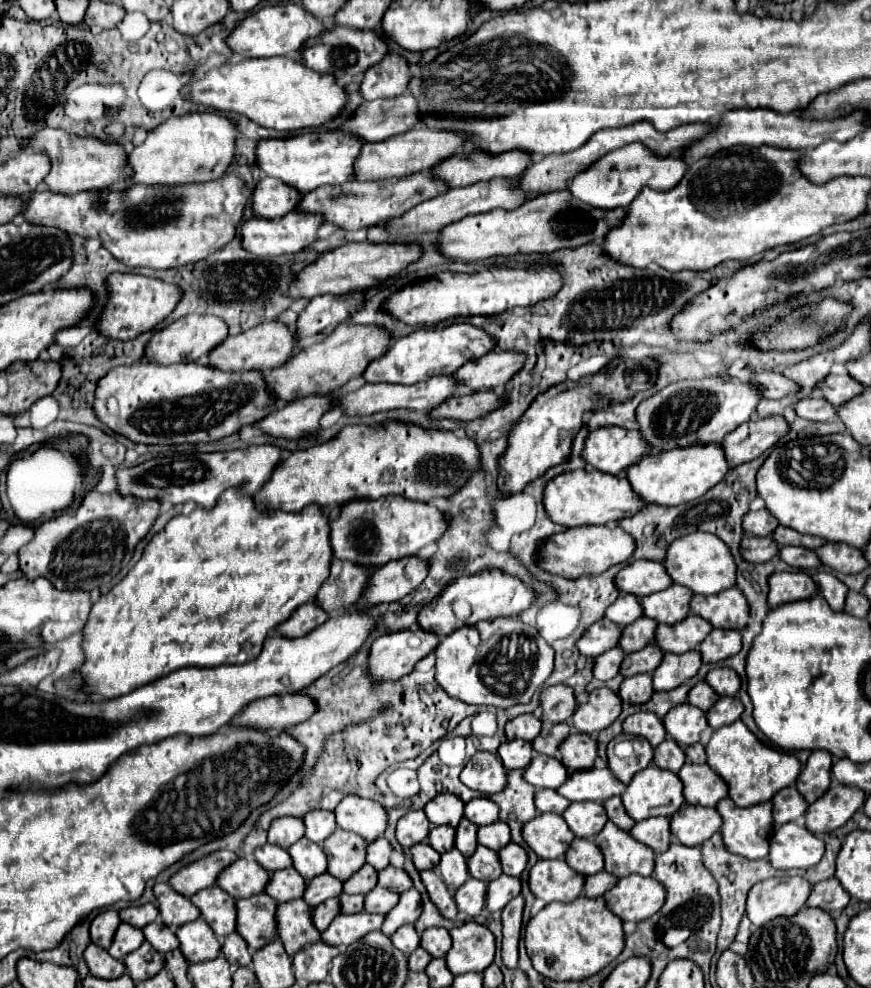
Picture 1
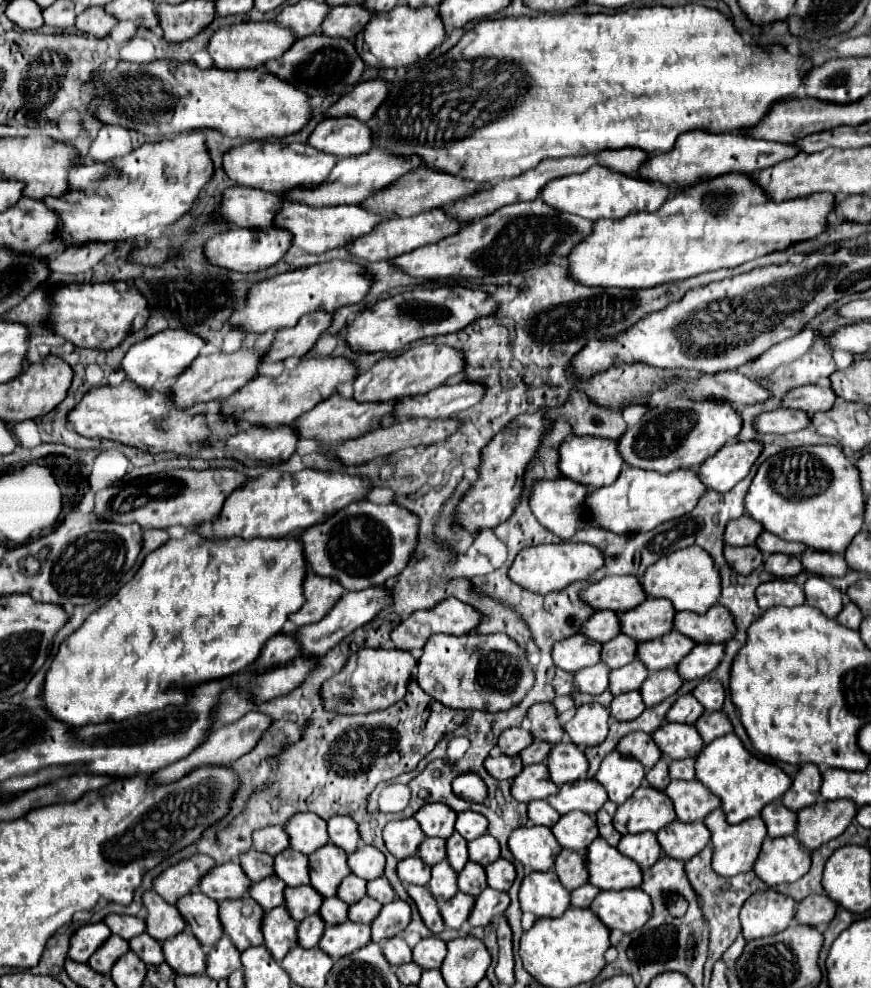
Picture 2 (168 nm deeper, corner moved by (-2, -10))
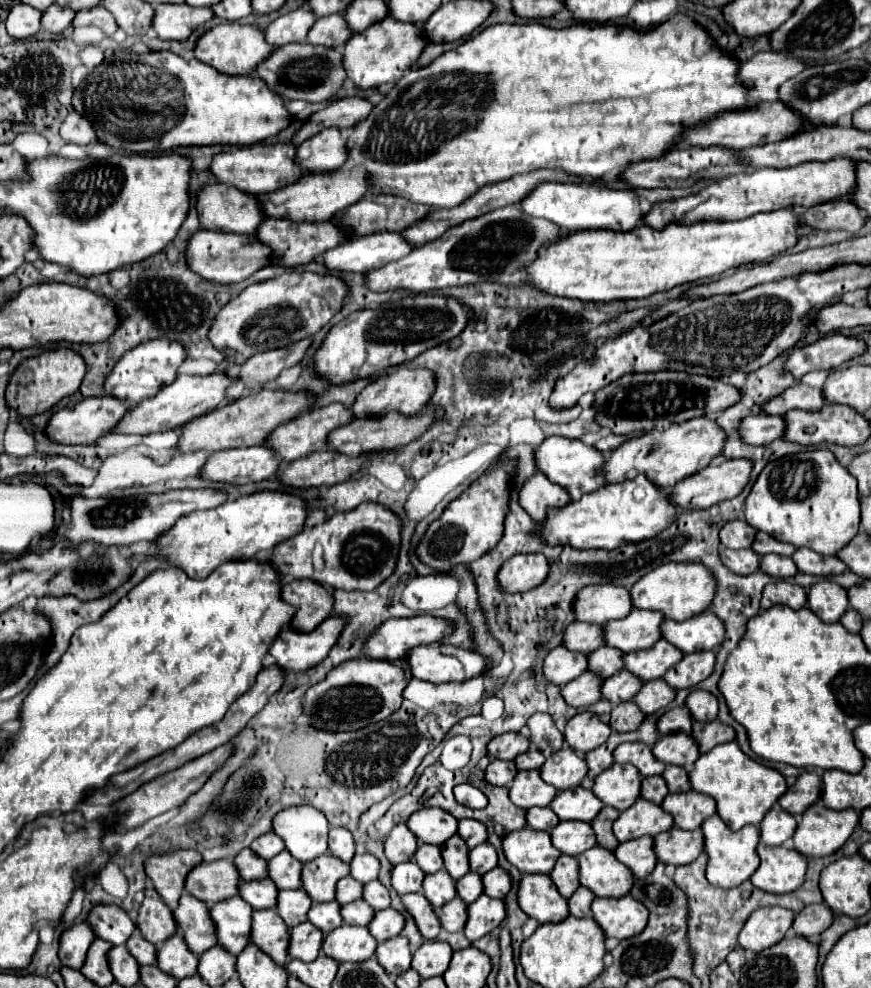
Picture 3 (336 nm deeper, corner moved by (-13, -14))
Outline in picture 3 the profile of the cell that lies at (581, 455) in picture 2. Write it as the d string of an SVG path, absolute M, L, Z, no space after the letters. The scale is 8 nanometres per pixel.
M548 437L544 443L536 447L536 465L538 469L552 481L562 485L574 501L578 501L582 495L596 491L598 487L606 485L606 479L602 479L602 463L606 463L606 457L602 451L598 451L592 445L586 445L580 439L566 439L566 437Z

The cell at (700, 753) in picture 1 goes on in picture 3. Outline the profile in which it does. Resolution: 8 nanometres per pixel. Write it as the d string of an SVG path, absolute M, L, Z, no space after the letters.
M668 765L666 771L662 773L662 777L666 779L668 783L668 789L670 793L680 793L680 791L690 791L690 777L688 777L688 771L684 767L674 767L674 765Z

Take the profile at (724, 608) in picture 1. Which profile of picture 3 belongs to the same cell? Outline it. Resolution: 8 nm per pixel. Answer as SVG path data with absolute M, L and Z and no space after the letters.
M706 611L678 623L666 619L662 623L662 637L686 655L694 651L718 651L724 643L726 627L722 627L722 621L716 619L714 613Z

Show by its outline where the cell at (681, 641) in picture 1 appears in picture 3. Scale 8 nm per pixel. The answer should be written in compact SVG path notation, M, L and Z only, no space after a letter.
M660 639L654 647L644 651L630 651L624 655L624 669L638 675L644 683L652 679L664 677L664 673L674 667L682 659L682 651L678 653L672 643L666 643L666 639Z

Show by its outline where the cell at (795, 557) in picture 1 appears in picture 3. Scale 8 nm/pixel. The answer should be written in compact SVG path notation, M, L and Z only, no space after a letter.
M764 555L760 569L776 579L790 579L798 573L796 563L790 557L782 557L782 555Z

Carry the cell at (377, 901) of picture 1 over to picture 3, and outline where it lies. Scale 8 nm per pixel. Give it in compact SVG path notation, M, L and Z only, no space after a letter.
M358 899L342 907L342 917L348 925L366 925L374 917L374 913L376 911L370 911L370 907L366 907L364 899Z

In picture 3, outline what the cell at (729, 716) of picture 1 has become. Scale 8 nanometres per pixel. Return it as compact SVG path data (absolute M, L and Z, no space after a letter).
M696 721L692 735L700 745L700 753L708 753L716 745L722 745L722 743L736 739L734 729L730 725L720 723L720 721L710 721L710 723L698 723Z

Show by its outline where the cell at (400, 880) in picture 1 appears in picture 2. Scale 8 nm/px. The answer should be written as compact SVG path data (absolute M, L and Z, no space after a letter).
M379 877L379 879L369 881L367 883L367 895L373 897L375 901L383 903L383 905L395 899L395 893L393 893L393 889L391 889L391 885L389 885L389 881L385 877Z

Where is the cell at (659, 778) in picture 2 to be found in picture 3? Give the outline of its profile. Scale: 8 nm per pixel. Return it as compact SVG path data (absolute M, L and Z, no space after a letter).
M660 775L646 777L646 779L642 781L642 797L648 799L648 801L654 801L654 803L660 805L666 793L668 793L666 781L664 781Z

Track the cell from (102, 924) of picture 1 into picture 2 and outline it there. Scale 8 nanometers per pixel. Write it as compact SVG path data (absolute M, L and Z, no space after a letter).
M89 923L89 925L79 927L71 935L71 945L69 945L67 957L77 963L87 963L89 955L93 955L97 951L97 947L103 945L103 939L107 939L109 935L111 935L111 931L107 927L103 927L103 923Z

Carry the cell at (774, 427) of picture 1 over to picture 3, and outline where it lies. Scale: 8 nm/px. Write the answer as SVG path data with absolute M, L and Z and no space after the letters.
M724 459L720 465L712 463L706 469L690 475L688 479L682 479L670 493L670 499L680 509L708 509L720 501L734 499L742 493L746 483L750 481L752 463L748 459Z

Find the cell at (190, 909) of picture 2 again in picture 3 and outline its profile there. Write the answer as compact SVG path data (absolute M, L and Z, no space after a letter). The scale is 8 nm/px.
M188 891L182 893L180 905L174 911L174 919L180 929L184 929L184 939L196 955L202 955L202 951L208 951L208 947L218 945L214 921L210 919L210 907L190 895Z

